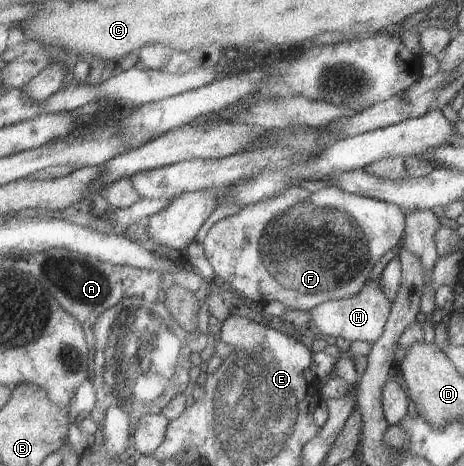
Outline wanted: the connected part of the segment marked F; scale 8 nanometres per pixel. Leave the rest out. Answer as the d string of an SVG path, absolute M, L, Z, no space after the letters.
M290 185L274 196L244 205L238 213L220 219L213 224L207 230L205 238L203 238L203 253L211 266L211 270L215 272L216 281L221 283L229 293L236 294L239 298L246 298L259 305L270 302L270 300L278 300L285 308L309 311L312 307L320 303L329 300L347 299L358 294L360 289L369 280L371 276L370 270L372 270L372 266L376 264L376 261L387 250L396 250L401 245L404 221L403 210L399 206L384 202L383 200L347 193L336 187L322 187L319 190L308 191L300 186Z

